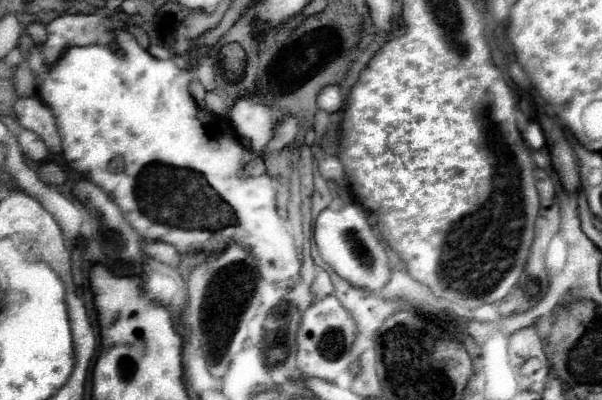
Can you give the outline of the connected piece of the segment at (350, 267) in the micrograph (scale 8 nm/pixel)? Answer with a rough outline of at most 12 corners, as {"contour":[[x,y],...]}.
{"contour":[[352,203],[314,227],[322,259],[370,291],[390,279],[384,247]]}

